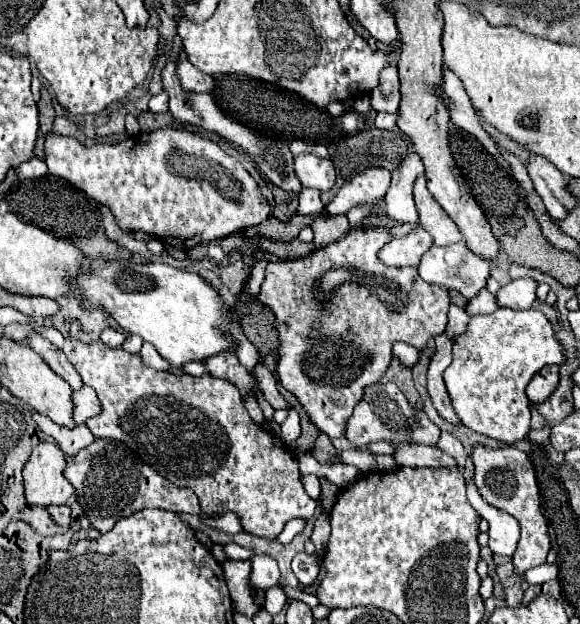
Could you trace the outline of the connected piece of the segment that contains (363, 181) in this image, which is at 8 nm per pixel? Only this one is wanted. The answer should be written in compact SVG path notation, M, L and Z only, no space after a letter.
M370 167L346 183L338 195L326 205L328 215L346 215L356 205L376 205L384 199L390 187L390 173L380 167Z

